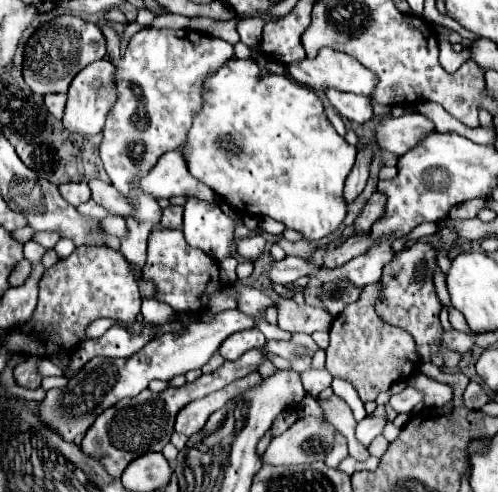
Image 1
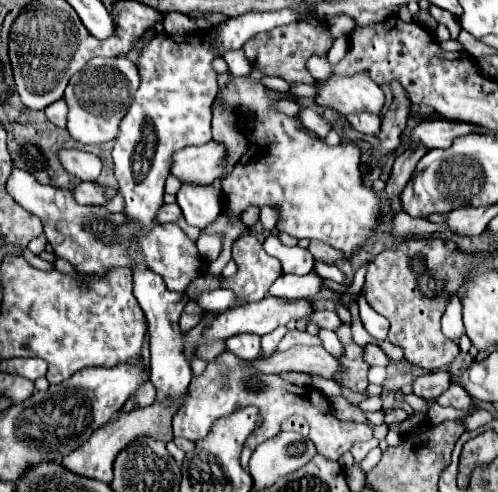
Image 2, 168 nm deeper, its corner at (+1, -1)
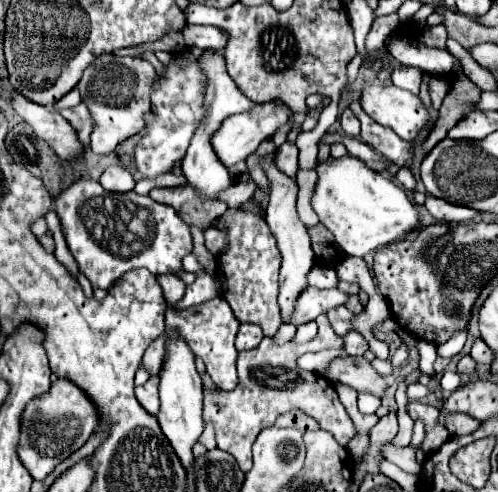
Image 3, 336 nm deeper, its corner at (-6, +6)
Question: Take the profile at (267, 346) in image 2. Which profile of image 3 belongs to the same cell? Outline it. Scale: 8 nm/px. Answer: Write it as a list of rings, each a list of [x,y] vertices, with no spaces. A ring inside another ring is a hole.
[[[231,212],[223,214],[227,224],[227,238],[229,248],[219,256],[219,274],[223,282],[223,298],[233,308],[233,314],[239,322],[253,322],[259,324],[265,336],[275,336],[281,326],[281,314],[277,304],[277,290],[279,290],[279,268],[281,268],[281,252],[277,250],[275,238],[267,228],[267,222],[253,214],[253,212]]]

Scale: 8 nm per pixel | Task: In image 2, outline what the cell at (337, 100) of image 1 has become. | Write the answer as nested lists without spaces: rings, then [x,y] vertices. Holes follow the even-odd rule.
[[[356,113],[356,115],[348,115],[346,119],[360,133],[366,133],[366,135],[378,135],[380,133],[380,119],[372,113]]]

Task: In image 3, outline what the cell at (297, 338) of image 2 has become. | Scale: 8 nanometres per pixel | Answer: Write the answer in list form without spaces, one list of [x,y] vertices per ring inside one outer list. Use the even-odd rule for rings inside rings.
[[[321,314],[317,318],[319,332],[311,342],[297,344],[297,342],[287,342],[287,344],[277,344],[273,338],[265,338],[257,348],[239,352],[237,360],[237,370],[239,370],[239,384],[233,392],[223,392],[223,390],[203,390],[203,420],[211,422],[215,426],[215,438],[217,446],[229,454],[235,456],[239,462],[239,468],[243,472],[251,470],[251,444],[255,442],[257,434],[263,428],[269,428],[275,424],[279,414],[285,414],[289,410],[303,410],[311,418],[315,418],[321,426],[321,430],[333,432],[333,436],[343,447],[355,436],[356,430],[347,416],[347,410],[341,404],[333,384],[325,380],[323,376],[315,372],[305,372],[299,370],[295,360],[311,350],[327,350],[327,348],[341,348],[342,338],[339,338],[331,324],[327,322],[327,316]]]

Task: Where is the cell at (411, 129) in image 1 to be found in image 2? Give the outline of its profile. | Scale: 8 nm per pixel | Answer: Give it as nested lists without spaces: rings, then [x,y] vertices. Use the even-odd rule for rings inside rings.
[[[432,119],[432,121],[420,121],[420,125],[412,131],[412,143],[420,143],[428,149],[440,147],[446,149],[452,145],[454,139],[464,137],[468,133],[478,133],[482,127],[476,127],[476,123],[452,123],[446,119]]]

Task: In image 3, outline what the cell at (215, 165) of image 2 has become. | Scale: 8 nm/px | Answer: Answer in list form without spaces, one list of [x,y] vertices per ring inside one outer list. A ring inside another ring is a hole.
[[[279,102],[257,104],[251,112],[233,114],[227,120],[223,120],[221,128],[211,136],[213,150],[215,150],[217,158],[223,162],[223,166],[227,166],[227,168],[235,166],[237,162],[245,162],[249,158],[249,154],[253,154],[265,138],[271,138],[275,134],[275,130],[287,122],[287,118],[289,118],[289,110],[283,108]]]

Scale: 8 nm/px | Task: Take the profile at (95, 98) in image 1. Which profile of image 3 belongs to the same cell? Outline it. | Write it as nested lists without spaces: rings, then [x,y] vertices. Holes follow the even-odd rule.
[[[101,54],[93,64],[89,64],[77,84],[83,102],[93,118],[91,150],[95,154],[109,154],[119,142],[141,132],[145,128],[143,114],[149,112],[149,88],[155,80],[155,68],[145,58]]]

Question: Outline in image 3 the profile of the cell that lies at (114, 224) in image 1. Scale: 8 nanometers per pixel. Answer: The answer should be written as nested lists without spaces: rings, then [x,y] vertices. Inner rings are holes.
[[[81,178],[63,188],[55,196],[53,206],[79,270],[93,286],[103,290],[107,290],[121,274],[135,268],[147,268],[155,276],[181,274],[181,260],[193,252],[189,226],[171,206],[159,204],[149,196],[137,196],[135,192],[105,192],[99,182]]]

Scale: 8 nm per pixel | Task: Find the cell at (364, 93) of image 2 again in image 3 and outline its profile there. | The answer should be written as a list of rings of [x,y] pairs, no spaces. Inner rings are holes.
[[[365,86],[363,88],[363,94],[361,94],[361,108],[371,116],[375,118],[379,124],[383,126],[389,126],[391,130],[395,130],[399,134],[399,138],[403,140],[415,140],[417,132],[425,126],[427,118],[429,118],[429,112],[427,108],[421,104],[419,96],[407,92],[407,90],[401,90],[397,86]]]

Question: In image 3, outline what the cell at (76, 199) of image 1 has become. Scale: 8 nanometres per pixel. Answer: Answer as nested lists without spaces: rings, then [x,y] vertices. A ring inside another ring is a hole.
[[[109,166],[109,168],[101,174],[99,184],[101,184],[107,192],[129,192],[129,190],[133,190],[135,180],[133,180],[133,176],[131,176],[127,170],[123,170],[121,166]]]

